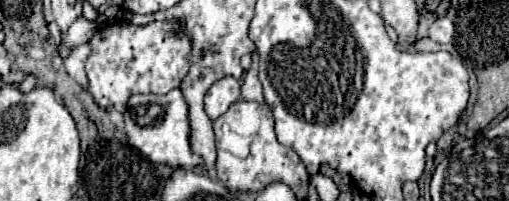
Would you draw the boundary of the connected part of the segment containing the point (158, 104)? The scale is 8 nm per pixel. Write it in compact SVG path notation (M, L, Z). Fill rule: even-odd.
M180 88L170 90L164 96L156 94L136 94L128 100L128 110L124 114L126 134L134 148L148 156L156 164L168 164L172 168L196 168L202 166L202 156L194 154L190 148L190 122L188 104Z

